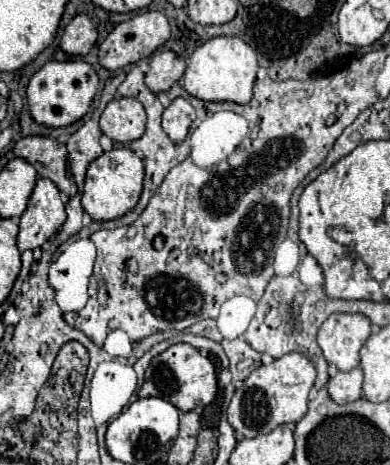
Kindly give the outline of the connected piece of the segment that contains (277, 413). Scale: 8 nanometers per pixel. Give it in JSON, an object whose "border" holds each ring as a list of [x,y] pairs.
{"border":[[[298,352],[284,354],[282,358],[276,358],[272,364],[256,368],[242,382],[242,386],[236,390],[228,406],[228,422],[244,438],[268,434],[276,426],[286,422],[298,422],[306,414],[308,394],[314,386],[314,380],[316,380],[314,364],[304,354]]]}

